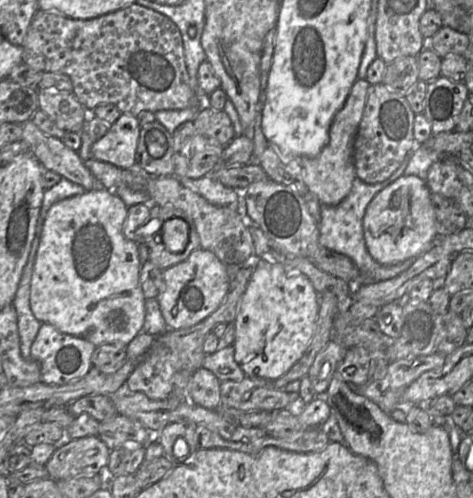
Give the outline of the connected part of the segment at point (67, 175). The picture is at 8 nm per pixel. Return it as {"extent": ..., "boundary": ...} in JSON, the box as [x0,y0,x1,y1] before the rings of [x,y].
{"extent":[22,120,101,191],"boundary":[[[31,120],[22,124],[22,137],[28,150],[46,171],[53,171],[68,181],[80,185],[85,191],[101,187],[85,167],[78,152],[65,146],[61,139],[42,133]]]}

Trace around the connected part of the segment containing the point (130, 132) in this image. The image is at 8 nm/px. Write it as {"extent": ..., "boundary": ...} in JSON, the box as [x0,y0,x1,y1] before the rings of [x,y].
{"extent":[91,114,141,169],"boundary":[[[121,114],[108,132],[91,146],[91,158],[120,169],[137,166],[136,149],[141,126],[137,117]]]}

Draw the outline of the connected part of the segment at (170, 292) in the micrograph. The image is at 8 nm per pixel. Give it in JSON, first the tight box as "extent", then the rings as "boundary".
{"extent":[156,250,230,329],"boundary":[[[193,250],[187,259],[163,270],[163,290],[156,297],[169,329],[182,329],[196,325],[224,301],[230,290],[230,271],[211,251]]]}

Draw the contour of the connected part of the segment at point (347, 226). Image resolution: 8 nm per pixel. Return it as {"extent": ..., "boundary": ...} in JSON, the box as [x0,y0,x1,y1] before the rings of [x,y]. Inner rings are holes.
{"extent":[319,149,415,283],"boundary":[[[413,149],[405,156],[401,165],[392,173],[392,175],[383,182],[367,184],[359,177],[355,177],[349,194],[335,206],[321,204],[321,218],[319,222],[319,244],[321,247],[333,250],[348,256],[360,271],[360,283],[372,283],[391,279],[401,272],[407,270],[415,259],[407,259],[403,262],[393,265],[381,265],[376,262],[369,254],[363,233],[363,218],[366,208],[373,197],[382,189],[396,181],[404,174]]]}

